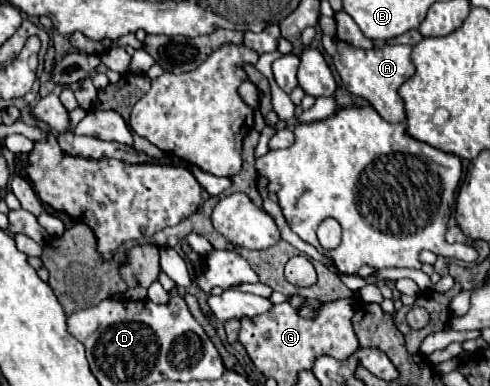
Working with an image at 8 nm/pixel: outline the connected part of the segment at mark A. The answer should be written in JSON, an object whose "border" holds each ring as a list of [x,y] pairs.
{"border":[[[338,42],[336,54],[334,54],[334,66],[342,78],[342,84],[348,88],[348,92],[368,100],[374,110],[388,122],[404,122],[404,100],[398,94],[398,88],[414,74],[414,64],[410,60],[412,46],[398,44],[398,46],[384,46],[378,44],[372,50],[360,50],[346,42]]]}

